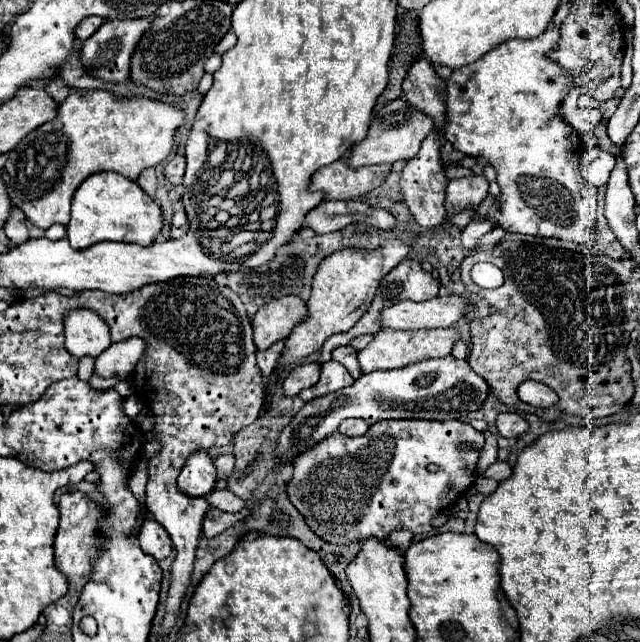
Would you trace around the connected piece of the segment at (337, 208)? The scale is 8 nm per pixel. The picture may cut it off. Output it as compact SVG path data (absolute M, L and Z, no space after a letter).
M322 201L306 217L306 225L316 233L330 233L354 222L366 222L382 230L392 231L396 225L394 217L383 209L368 207L362 201Z

